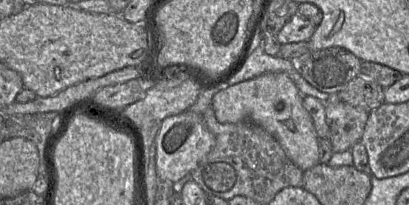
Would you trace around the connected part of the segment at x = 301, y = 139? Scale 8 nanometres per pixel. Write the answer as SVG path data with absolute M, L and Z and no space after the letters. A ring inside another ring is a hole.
M266 73L218 91L212 98L212 108L221 123L249 120L265 129L279 142L290 160L306 171L320 163L319 138L302 101L303 95L286 73Z

